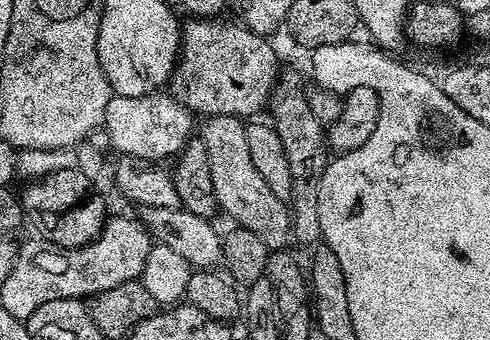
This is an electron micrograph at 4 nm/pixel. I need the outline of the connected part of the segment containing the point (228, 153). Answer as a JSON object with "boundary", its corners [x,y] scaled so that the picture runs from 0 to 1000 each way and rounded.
{"boundary":[[[427,341],[412,362],[410,406],[418,418],[418,441],[427,453],[427,512],[435,529],[441,603],[467,644],[480,647],[471,653],[486,668],[516,676],[516,688],[524,688],[541,709],[547,732],[576,732],[584,721],[578,715],[590,706],[588,682],[596,668],[594,626],[588,603],[569,588],[565,571],[557,571],[557,559],[549,559],[541,524],[533,524],[533,512],[524,500],[524,488],[516,488],[516,465],[508,456],[508,418],[500,409],[504,382],[498,356],[484,341]]]}

